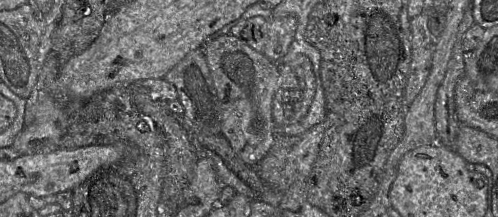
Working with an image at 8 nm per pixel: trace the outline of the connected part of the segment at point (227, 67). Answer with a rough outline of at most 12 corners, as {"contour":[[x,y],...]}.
{"contour":[[229,34],[203,51],[221,134],[257,168],[275,142],[278,67]]}

